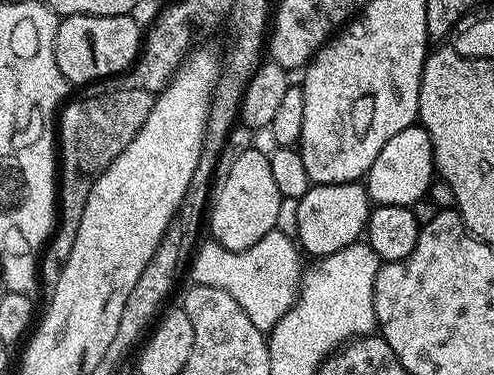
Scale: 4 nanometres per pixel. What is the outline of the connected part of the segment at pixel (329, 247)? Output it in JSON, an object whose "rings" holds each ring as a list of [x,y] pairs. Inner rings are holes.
{"rings":[[[346,181],[332,185],[312,185],[311,190],[298,198],[295,209],[294,236],[304,254],[312,258],[328,257],[345,247],[356,244],[364,236],[367,216],[372,211],[373,202],[367,196],[366,184]]]}

